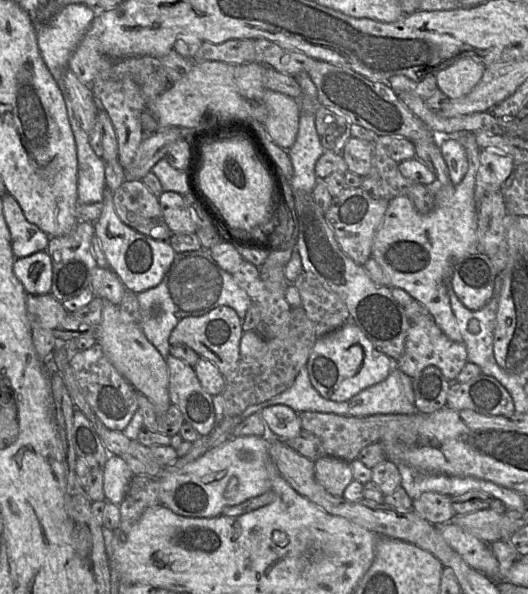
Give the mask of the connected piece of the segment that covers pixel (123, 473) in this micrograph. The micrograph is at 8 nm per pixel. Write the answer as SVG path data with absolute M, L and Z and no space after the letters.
M110 456L102 468L105 500L119 506L135 476L120 457Z

